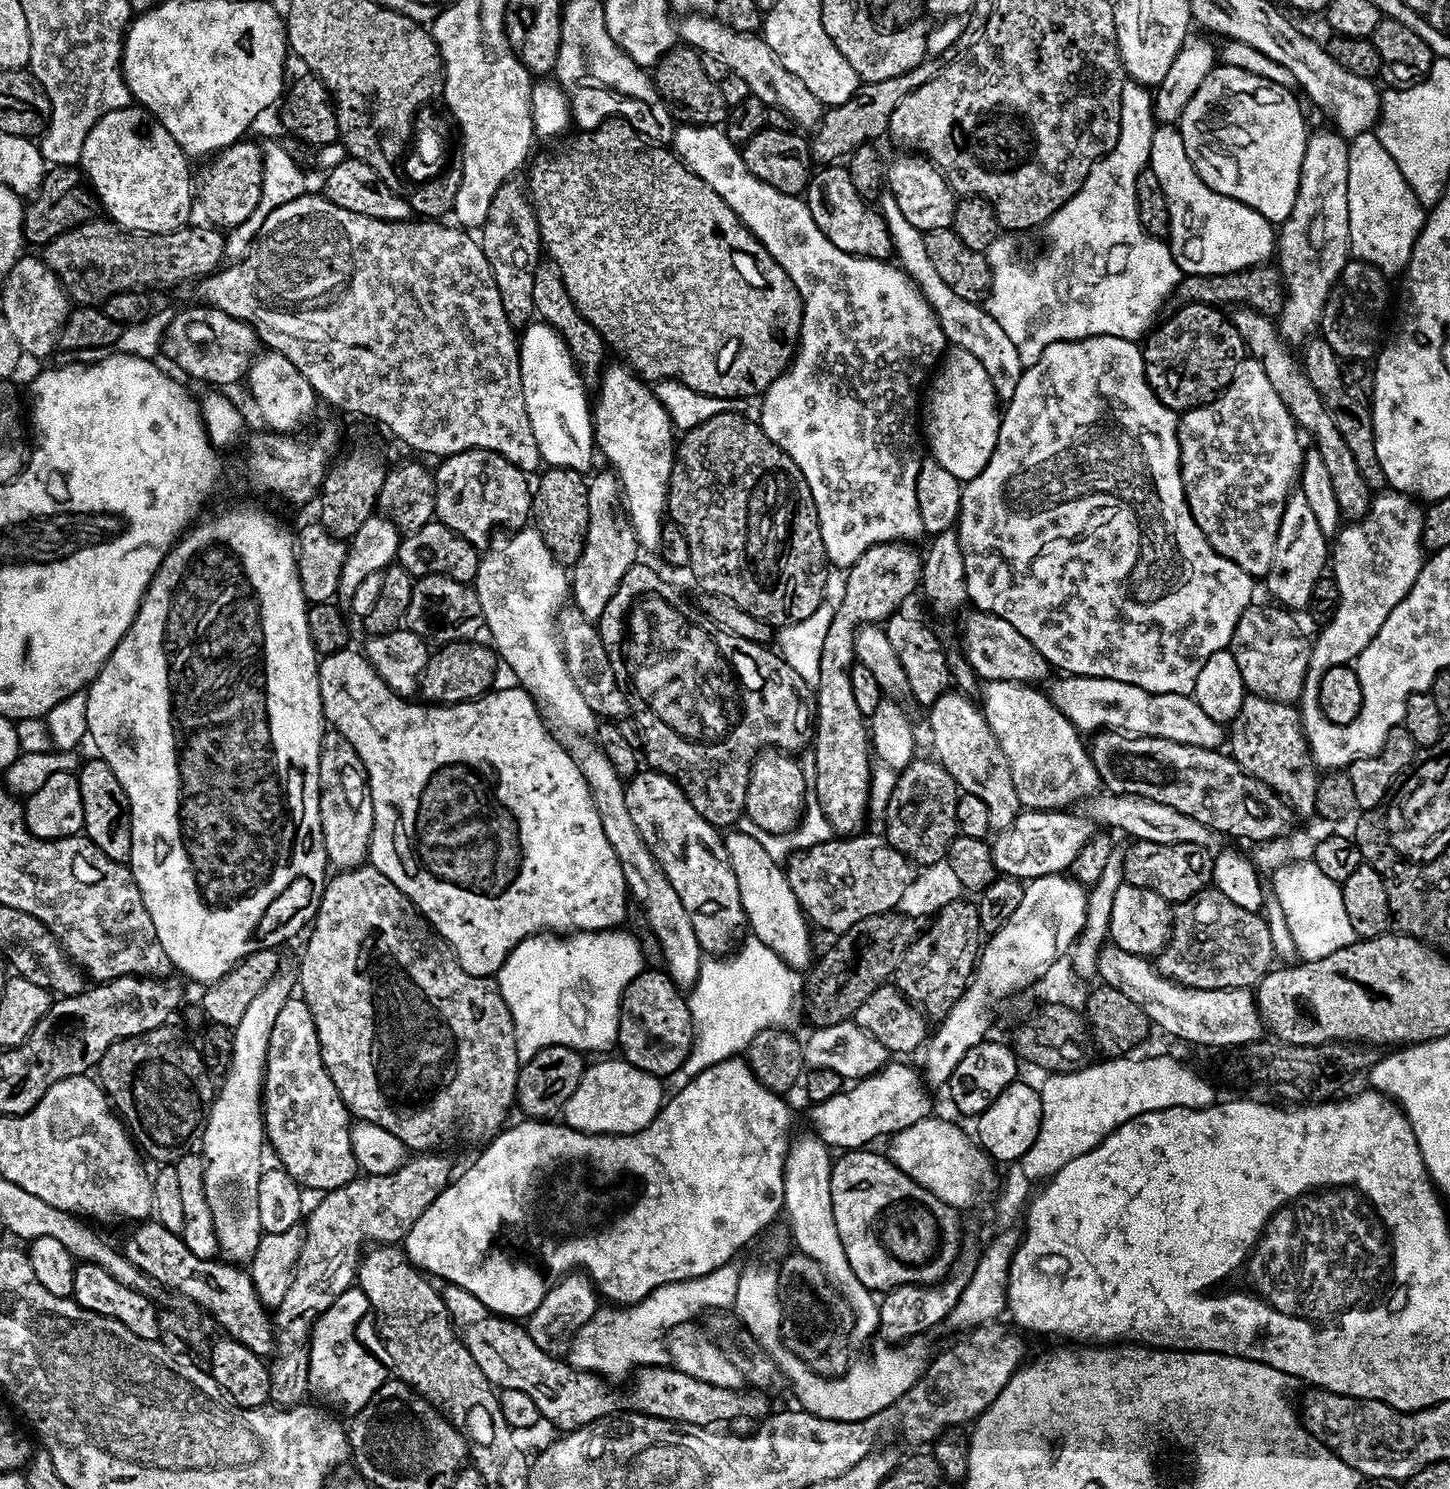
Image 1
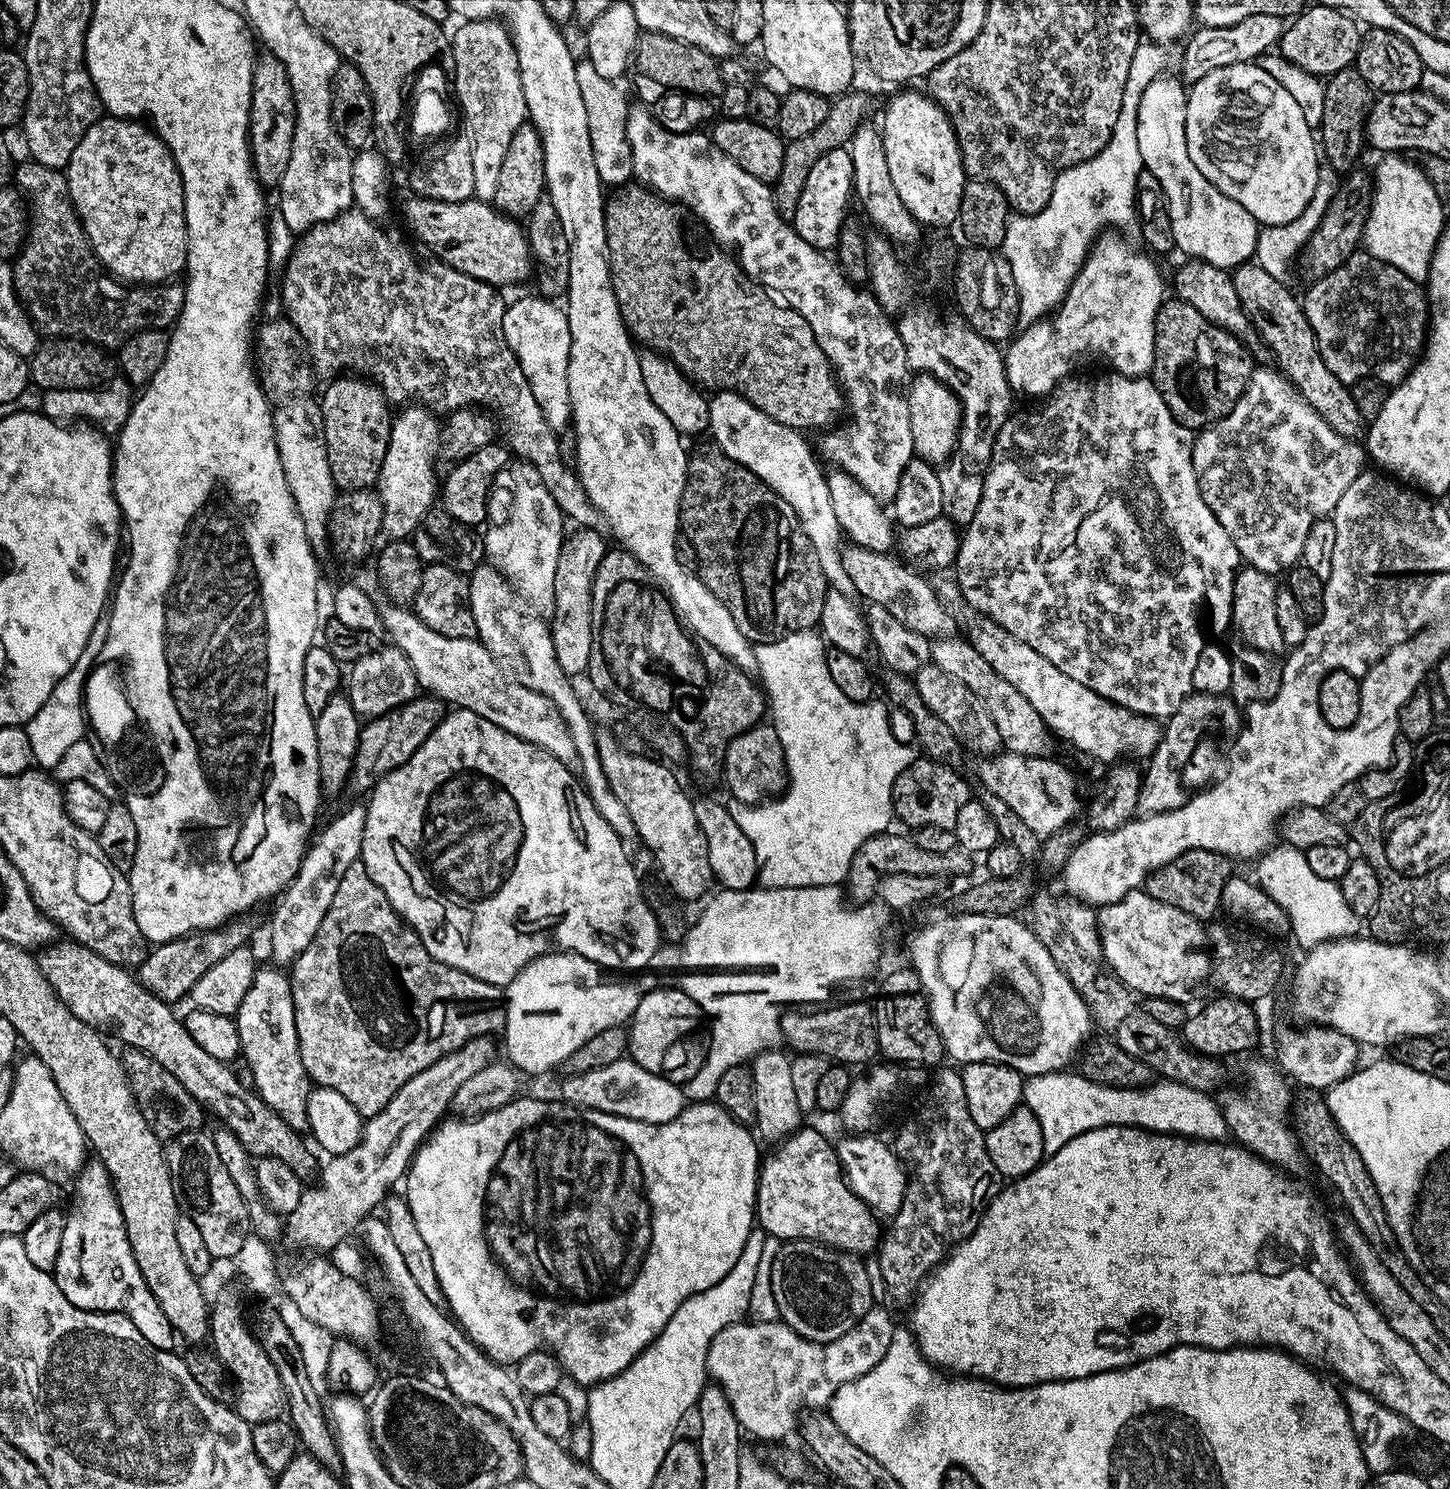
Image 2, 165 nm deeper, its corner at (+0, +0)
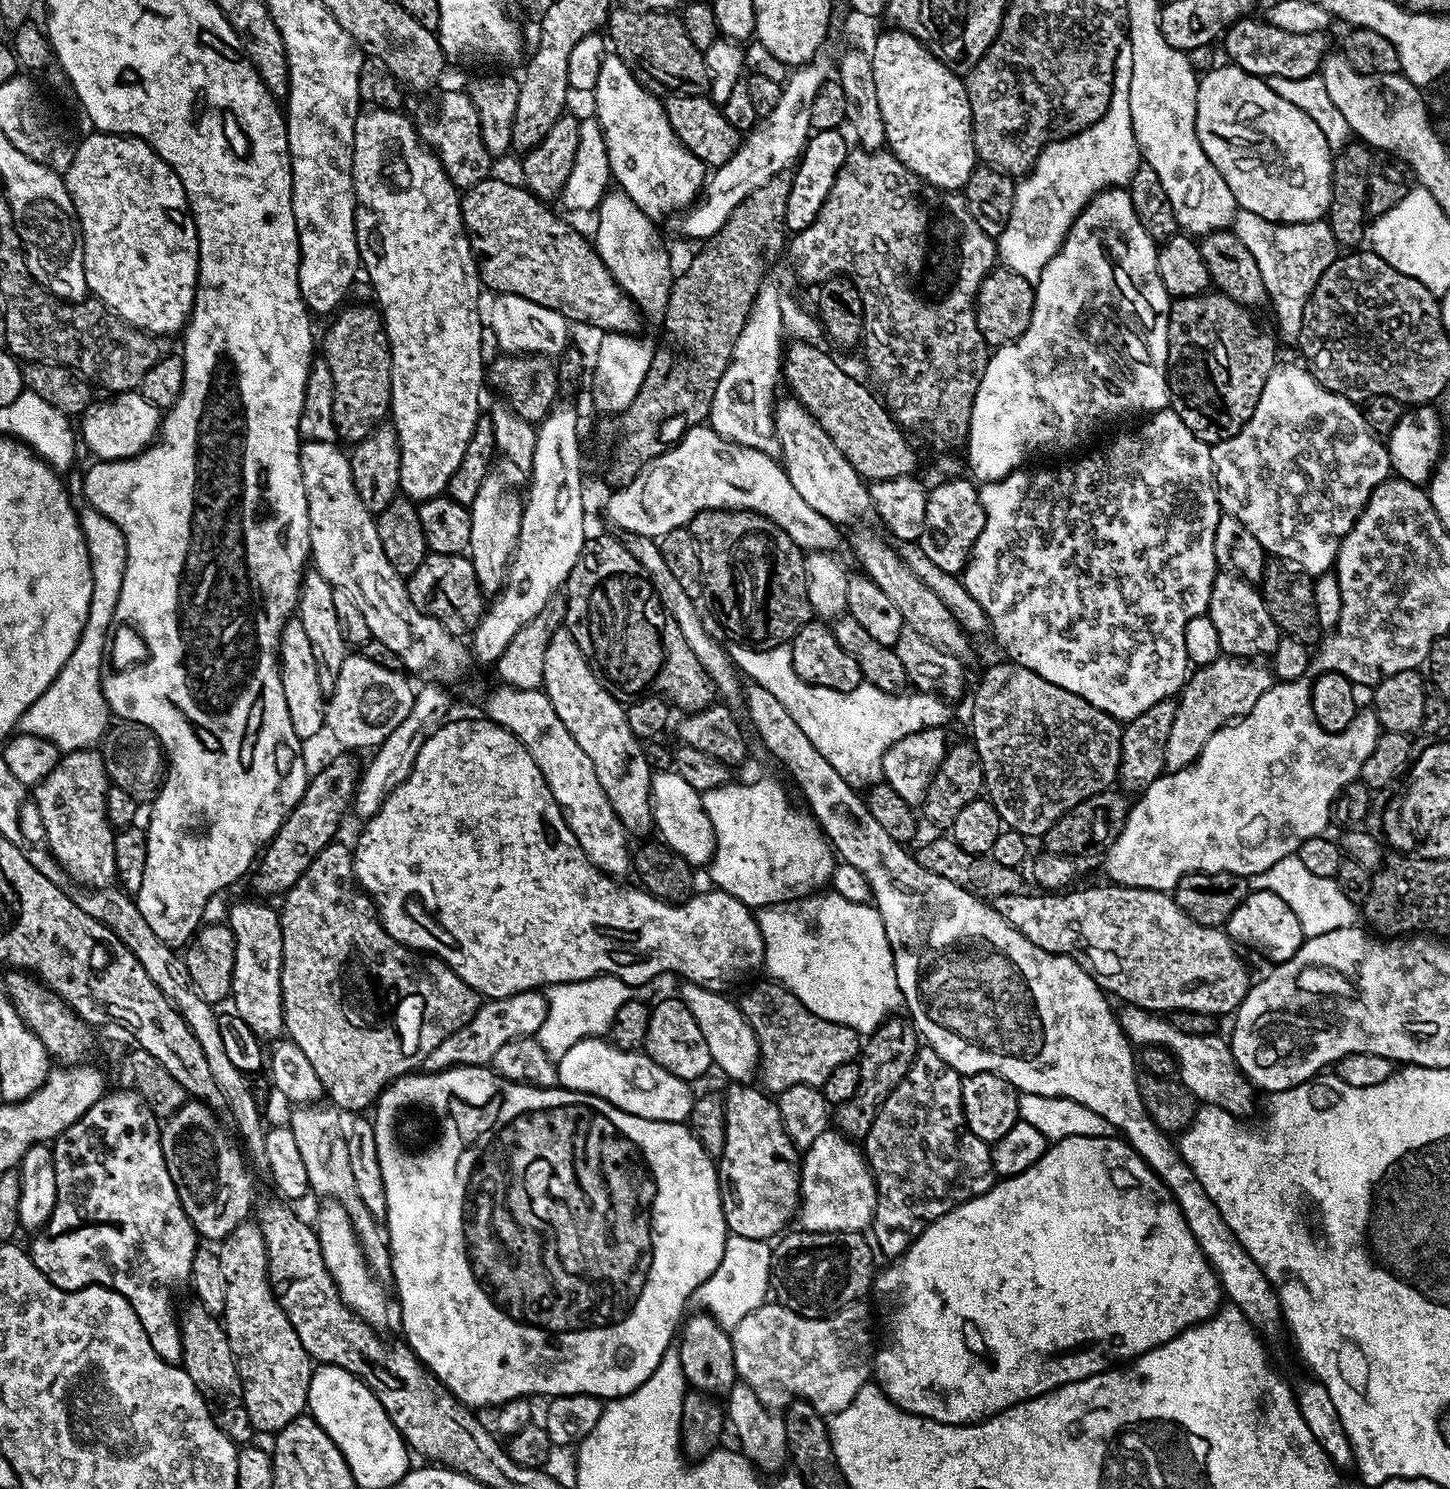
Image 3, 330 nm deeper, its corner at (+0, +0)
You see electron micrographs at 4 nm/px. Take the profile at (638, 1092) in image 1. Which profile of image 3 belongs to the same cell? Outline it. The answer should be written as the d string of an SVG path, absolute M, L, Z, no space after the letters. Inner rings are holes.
M604 1038L583 1040L570 1046L570 1050L566 1050L566 1054L562 1054L556 1060L556 1069L560 1079L559 1087L571 1092L581 1092L602 1098L626 1114L634 1114L638 1118L674 1122L675 1124L687 1121L691 1117L694 1092L688 1089L691 1088L689 1081L662 1070L662 1066L654 1063L643 1051L627 1052L617 1048L615 1044Z

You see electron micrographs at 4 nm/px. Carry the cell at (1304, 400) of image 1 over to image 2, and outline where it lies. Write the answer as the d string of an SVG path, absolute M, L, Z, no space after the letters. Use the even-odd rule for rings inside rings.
M1188 258L1183 262L1185 264L1177 266L1172 280L1170 276L1171 287L1172 284L1176 287L1175 299L1194 306L1194 310L1198 310L1198 314L1202 314L1202 318L1206 318L1206 322L1214 322L1214 326L1224 328L1227 332L1233 332L1257 361L1267 361L1264 359L1269 359L1270 353L1265 347L1264 341L1260 339L1259 332L1253 328L1252 320L1238 298L1238 290L1234 290L1234 282L1229 269L1219 268L1205 260Z

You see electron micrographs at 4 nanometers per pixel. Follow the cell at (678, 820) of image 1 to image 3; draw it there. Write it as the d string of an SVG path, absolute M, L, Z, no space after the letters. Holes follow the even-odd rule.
M567 630L555 632L552 635L550 646L546 650L546 666L544 667L544 682L542 691L550 698L550 706L554 706L554 714L562 718L562 726L574 734L574 742L582 746L586 758L594 766L594 774L598 774L598 782L602 782L602 790L606 790L606 798L614 806L614 814L622 822L625 833L633 837L644 838L653 831L652 823L652 778L654 768L648 765L644 757L645 745L637 740L635 734L630 730L630 722L626 722L624 713L625 705L605 690L602 682L590 670L590 666L584 657L585 649L580 644L572 641L572 636Z

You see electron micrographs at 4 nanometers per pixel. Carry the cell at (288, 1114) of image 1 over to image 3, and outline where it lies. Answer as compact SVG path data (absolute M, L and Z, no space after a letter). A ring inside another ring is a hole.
M252 900L234 905L226 917L236 943L230 1000L236 1003L235 1014L240 1016L242 1022L246 1022L253 1034L261 1041L272 1042L284 1032L280 914L275 907L268 905L271 903Z

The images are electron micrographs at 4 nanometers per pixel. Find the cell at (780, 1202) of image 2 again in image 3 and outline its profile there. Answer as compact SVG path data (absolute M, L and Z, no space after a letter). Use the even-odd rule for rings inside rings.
M733 1083L731 1087L729 1092L723 1093L726 1142L718 1154L722 1214L726 1218L726 1226L731 1235L771 1241L787 1229L784 1227L787 1226L788 1219L791 1216L793 1219L800 1207L801 1161L798 1159L798 1149L786 1134L780 1117L780 1105L771 1095L765 1094L759 1087L756 1089L756 1086L747 1084Z

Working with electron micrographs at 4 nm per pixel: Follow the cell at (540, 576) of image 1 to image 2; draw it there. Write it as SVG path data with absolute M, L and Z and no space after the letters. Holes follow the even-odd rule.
M515 461L511 468L509 469L508 475L510 474L510 480L513 484L514 494L512 496L512 510L504 524L500 524L498 526L490 527L486 534L483 535L484 541L484 554L487 563L491 564L493 568L498 569L500 573L503 574L504 577L508 579L508 583L512 585L513 588L516 589L517 592L520 593L520 596L528 602L529 608L535 610L540 614L548 614L551 613L552 607L554 606L554 579L555 579L555 571L558 566L558 554L560 553L560 547L564 543L566 539L566 531L564 532L564 524L566 525L566 518L558 506L557 502L554 501L554 498L551 497L550 492L546 490L544 484L541 482L541 475L538 474L538 470L528 461Z

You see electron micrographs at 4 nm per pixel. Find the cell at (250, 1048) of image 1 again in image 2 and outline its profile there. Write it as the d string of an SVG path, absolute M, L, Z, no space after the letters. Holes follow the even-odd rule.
M352 804L345 812L338 813L324 829L321 827L315 833L308 851L304 853L298 874L275 901L277 904L272 912L272 933L268 936L273 965L291 966L300 952L306 950L310 942L314 942L314 934L318 934L318 926L322 926L322 918L326 918L326 910L330 910L334 894L338 894L342 874L346 874L346 869L360 859L365 824L365 805Z

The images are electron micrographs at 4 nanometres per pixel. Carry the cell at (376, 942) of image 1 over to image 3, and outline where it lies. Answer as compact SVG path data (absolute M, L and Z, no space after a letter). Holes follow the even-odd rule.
M333 842L324 847L322 854L318 854L318 858L310 862L310 870L306 870L306 874L298 878L298 882L294 882L294 886L284 893L282 897L284 905L279 905L282 930L282 1006L284 1007L284 1032L287 1039L293 1040L298 1050L306 1054L310 1066L314 1066L314 1074L318 1074L322 1082L327 1099L332 1099L333 1101L329 1101L345 1113L348 1111L356 1112L352 1114L360 1114L363 1113L360 1112L363 1108L371 1109L375 1105L377 1096L383 1092L386 1085L397 1080L399 1076L419 1069L430 1054L430 1050L438 1046L438 1042L450 1038L454 1030L466 1026L466 1022L470 1022L470 1018L474 1018L474 1014L480 1009L482 997L470 985L462 982L462 978L458 978L456 971L443 960L437 960L435 956L415 948L408 948L394 938L390 938L390 934L380 924L380 917L375 904L372 903L372 897L361 891L352 875L353 849L349 845L347 848L340 843Z

